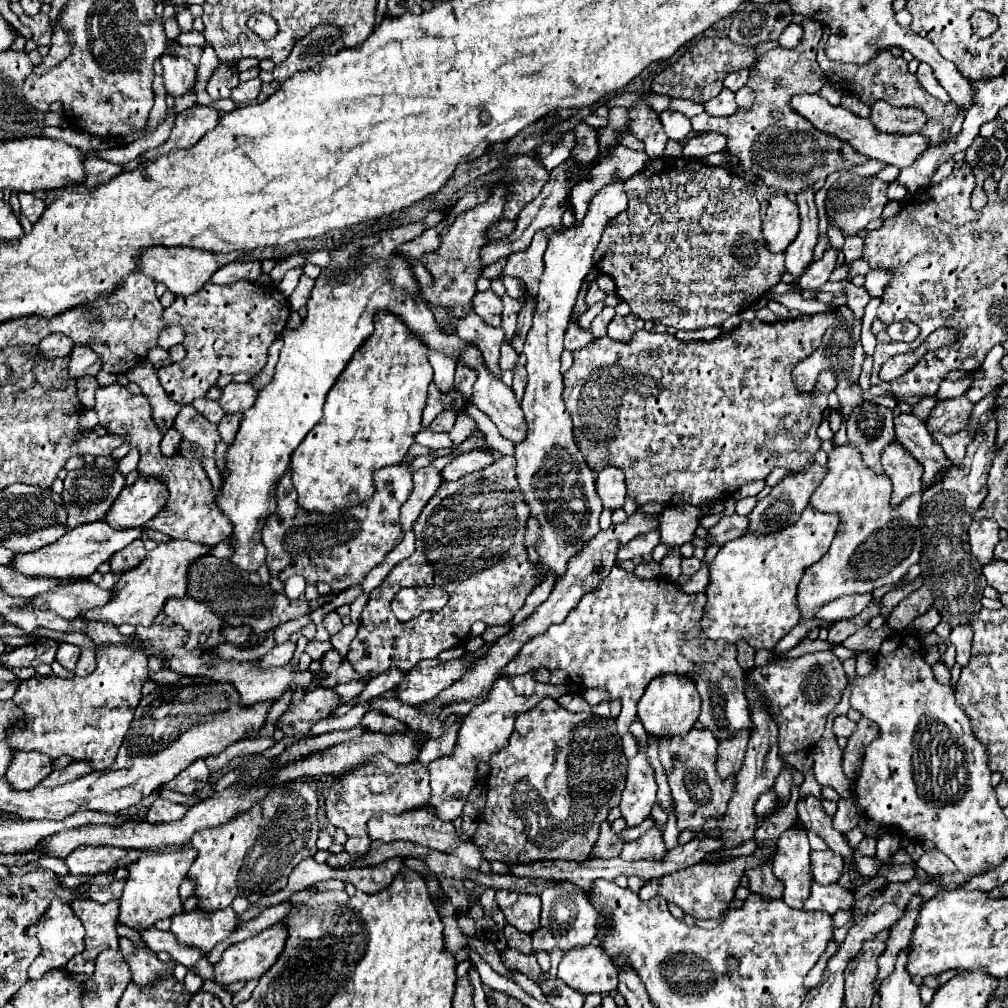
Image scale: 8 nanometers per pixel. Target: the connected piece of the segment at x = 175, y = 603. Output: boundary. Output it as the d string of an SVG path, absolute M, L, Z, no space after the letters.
M169 598L163 606L163 616L167 620L173 620L173 624L179 624L185 628L187 632L187 640L185 640L185 648L193 650L199 646L199 636L205 634L207 640L211 640L211 648L219 646L223 642L219 630L223 628L223 620L219 620L217 614L209 612L209 608L205 608L203 604L199 604L193 598Z

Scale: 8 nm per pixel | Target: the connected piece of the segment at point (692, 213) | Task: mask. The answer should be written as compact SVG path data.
M673 156L649 160L645 170L633 174L623 184L629 206L605 226L595 264L607 266L607 272L601 274L615 280L615 294L631 306L633 316L677 330L721 326L729 316L743 312L771 286L781 282L785 254L771 254L765 248L753 184L733 180L721 166L707 166L699 160Z

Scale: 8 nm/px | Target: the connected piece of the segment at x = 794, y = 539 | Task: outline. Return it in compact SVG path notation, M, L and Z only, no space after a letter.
M807 506L801 514L801 520L793 524L793 528L785 528L785 532L775 532L773 536L743 536L721 546L717 556L709 564L709 586L705 590L707 604L701 618L703 632L711 640L725 640L731 644L745 640L755 650L771 650L779 642L779 638L783 638L799 622L799 612L795 606L797 584L809 564L815 564L827 552L837 526L837 516L821 514Z

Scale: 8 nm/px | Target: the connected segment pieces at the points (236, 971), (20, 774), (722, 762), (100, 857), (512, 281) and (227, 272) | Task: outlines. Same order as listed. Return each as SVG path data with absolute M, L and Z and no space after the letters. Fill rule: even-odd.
M273 924L273 926L265 928L263 932L251 936L251 938L247 938L243 942L237 942L237 944L229 946L223 952L221 960L217 964L213 964L215 984L221 986L221 988L225 988L225 986L233 984L233 982L249 982L253 978L263 976L263 972L269 970L275 964L277 956L281 954L283 942L285 942L285 928L283 928L283 924Z
M15 750L11 754L5 780L9 780L9 786L15 790L29 790L35 788L51 770L51 762L45 756L37 752Z
M739 730L731 738L719 740L715 768L717 768L717 774L721 776L721 780L727 780L741 770L749 736L751 736L749 730Z
M75 848L67 858L65 864L69 874L77 876L95 876L97 872L113 872L117 866L127 866L137 860L143 852L141 850L127 850L127 848Z
M503 278L503 284L505 284L505 290L511 298L521 298L525 294L525 286L517 278Z
M253 260L253 262L231 262L221 266L213 276L211 282L213 284L231 284L237 280L257 280L261 276L261 262Z

